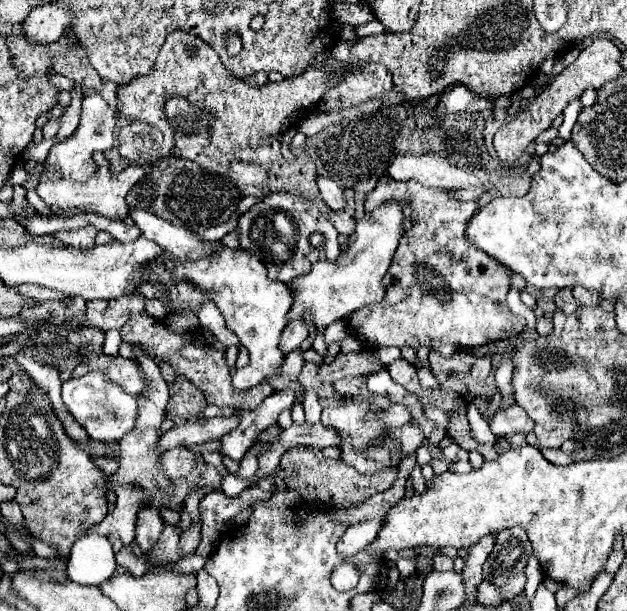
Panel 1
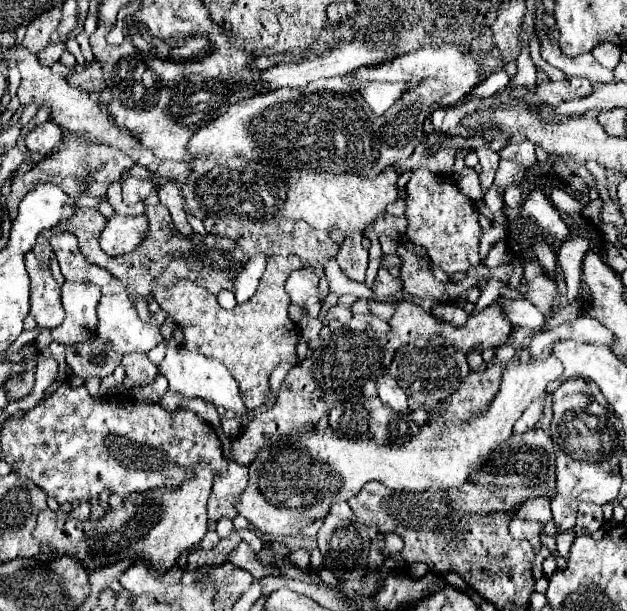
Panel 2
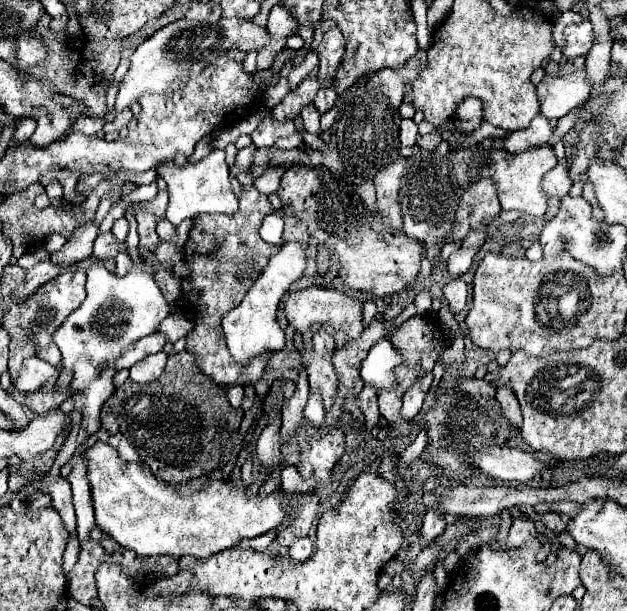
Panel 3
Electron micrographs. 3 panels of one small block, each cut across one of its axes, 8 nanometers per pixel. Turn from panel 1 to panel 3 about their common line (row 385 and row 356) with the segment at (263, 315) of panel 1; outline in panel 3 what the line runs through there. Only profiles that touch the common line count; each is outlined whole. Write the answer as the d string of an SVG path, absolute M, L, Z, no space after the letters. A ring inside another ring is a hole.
M284 242L280 252L270 258L266 270L260 274L260 278L254 282L254 286L246 292L240 306L230 310L222 318L222 328L224 328L226 342L228 342L228 350L240 366L248 366L262 352L268 352L268 350L276 352L276 350L284 348L286 338L284 338L282 326L276 320L276 310L278 310L282 294L290 288L290 284L304 276L304 270L308 266L308 258L310 258L308 244Z

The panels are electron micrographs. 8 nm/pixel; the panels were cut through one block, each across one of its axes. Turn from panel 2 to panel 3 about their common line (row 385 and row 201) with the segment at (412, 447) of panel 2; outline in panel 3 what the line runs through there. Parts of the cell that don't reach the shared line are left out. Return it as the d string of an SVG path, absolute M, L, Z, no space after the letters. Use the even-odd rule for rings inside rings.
M550 146L530 148L526 152L514 154L512 160L506 160L506 162L502 162L502 150L492 150L490 156L492 156L490 166L484 166L478 172L476 180L490 176L496 182L502 210L520 210L520 212L524 212L528 216L536 216L536 218L544 216L548 212L548 194L542 188L542 180L544 180L546 172L550 172L558 164L554 150Z

